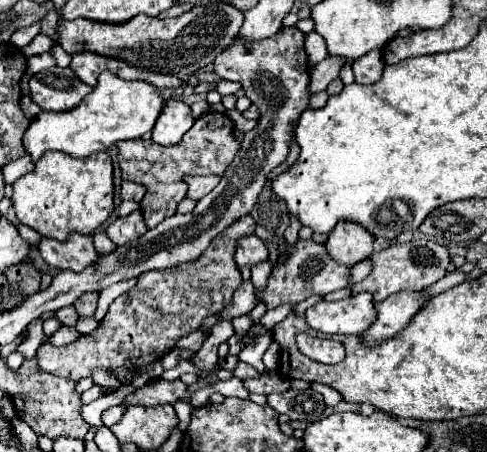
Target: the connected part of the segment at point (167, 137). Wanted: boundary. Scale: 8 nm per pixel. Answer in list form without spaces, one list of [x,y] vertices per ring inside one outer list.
[[[168,99],[152,129],[152,139],[160,145],[174,145],[194,125],[194,121],[190,105],[180,99]]]

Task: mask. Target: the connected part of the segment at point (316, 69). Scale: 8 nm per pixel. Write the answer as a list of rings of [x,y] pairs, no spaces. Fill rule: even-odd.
[[[328,55],[324,61],[320,61],[318,65],[312,67],[312,93],[316,91],[324,91],[334,79],[338,79],[340,69],[346,65],[348,61],[344,57],[336,57],[336,55]]]

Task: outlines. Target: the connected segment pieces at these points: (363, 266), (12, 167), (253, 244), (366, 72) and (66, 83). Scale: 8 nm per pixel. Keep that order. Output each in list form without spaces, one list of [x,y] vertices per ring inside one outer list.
[[[364,259],[364,261],[360,261],[356,267],[352,267],[352,271],[350,271],[350,287],[352,287],[354,283],[362,281],[368,273],[370,273],[370,259]]]
[[[24,155],[24,157],[20,157],[20,159],[12,161],[12,163],[8,163],[8,165],[2,169],[4,181],[8,183],[8,185],[12,185],[18,177],[26,175],[30,169],[34,169],[34,163],[30,161],[30,157]]]
[[[250,235],[238,243],[234,261],[236,261],[238,269],[242,269],[242,267],[254,267],[254,265],[266,261],[268,257],[270,257],[268,247],[256,235]]]
[[[374,49],[370,53],[366,53],[364,57],[360,57],[358,61],[352,63],[352,71],[356,75],[356,83],[360,85],[372,85],[380,79],[384,69],[384,59],[380,49]]]
[[[50,67],[30,79],[30,97],[44,111],[68,111],[76,107],[92,87],[78,81],[70,67]]]

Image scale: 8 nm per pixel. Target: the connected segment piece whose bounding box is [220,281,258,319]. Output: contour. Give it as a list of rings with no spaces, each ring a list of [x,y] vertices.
[[[244,281],[234,297],[232,297],[232,303],[220,313],[220,317],[234,317],[241,316],[249,313],[256,305],[258,297],[256,291],[254,291],[254,285],[250,281]]]

